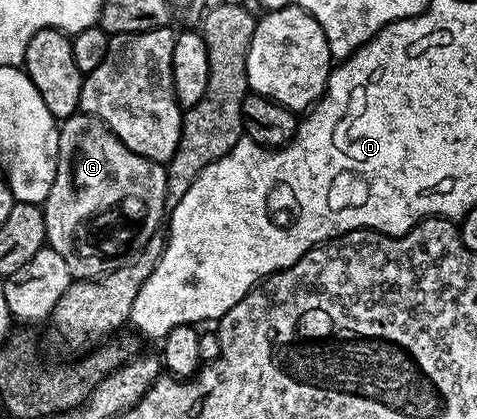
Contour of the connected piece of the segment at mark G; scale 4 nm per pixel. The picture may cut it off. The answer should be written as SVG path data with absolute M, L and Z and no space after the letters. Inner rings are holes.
M75 114L61 121L58 129L58 165L56 166L56 178L52 182L52 190L46 199L44 211L46 214L46 244L48 247L56 250L56 254L60 254L60 258L64 258L64 262L68 262L68 270L74 280L96 280L99 276L105 276L106 273L116 270L120 266L124 266L129 260L135 260L144 250L144 246L148 246L151 238L159 235L161 228L158 227L161 224L163 227L164 217L168 212L166 202L166 169L163 165L152 162L148 158L144 158L140 154L128 150L128 146L124 146L124 142L120 142L120 138L116 138L116 134L112 134L112 130L104 121L95 116ZM106 223L130 223L130 228L94 228L97 224Z

